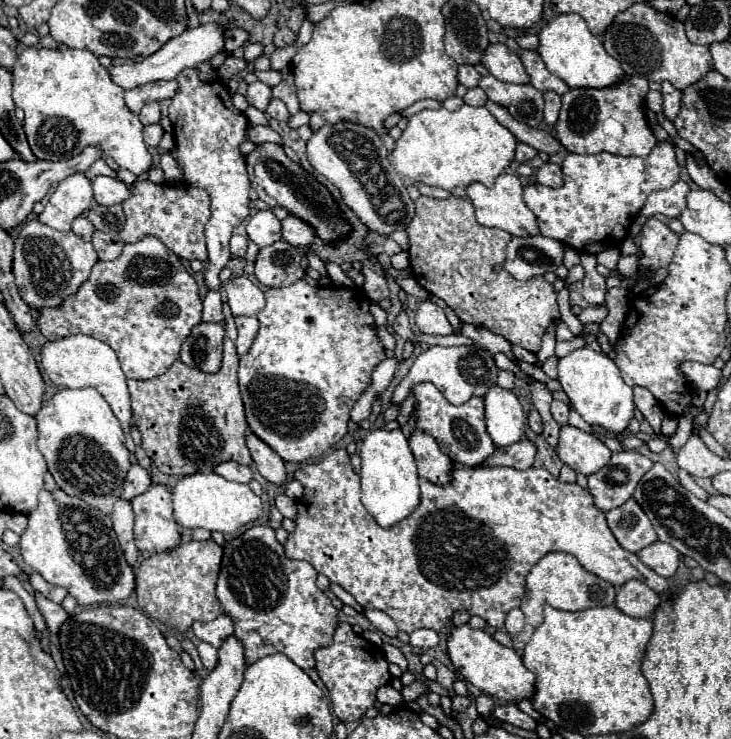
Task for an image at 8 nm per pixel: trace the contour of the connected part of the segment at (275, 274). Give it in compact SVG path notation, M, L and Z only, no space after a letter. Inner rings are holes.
M279 240L267 248L261 248L255 260L255 278L269 288L291 286L305 276L301 264L299 248Z

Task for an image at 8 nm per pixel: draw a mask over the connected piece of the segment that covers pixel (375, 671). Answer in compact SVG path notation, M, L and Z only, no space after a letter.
M339 624L333 636L333 644L321 648L315 654L315 660L317 660L315 668L329 690L333 712L341 722L357 722L359 718L363 718L365 710L369 710L375 704L377 688L389 684L391 678L389 664L383 652L379 652L379 648L369 644L361 636L357 636L349 624Z

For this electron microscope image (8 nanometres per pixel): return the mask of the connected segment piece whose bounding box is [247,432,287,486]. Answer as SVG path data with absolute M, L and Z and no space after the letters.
M247 432L247 446L251 450L251 456L259 474L271 484L277 484L277 486L285 484L287 480L285 464L275 452L267 444L263 444L263 440L259 440L253 432Z

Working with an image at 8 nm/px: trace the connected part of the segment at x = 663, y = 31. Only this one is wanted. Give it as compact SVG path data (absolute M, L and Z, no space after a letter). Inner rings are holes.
M643 2L633 4L615 18L603 34L603 46L621 64L627 76L643 76L645 80L659 84L667 80L677 90L695 84L713 68L709 48L689 42L683 24L675 16L657 12Z

